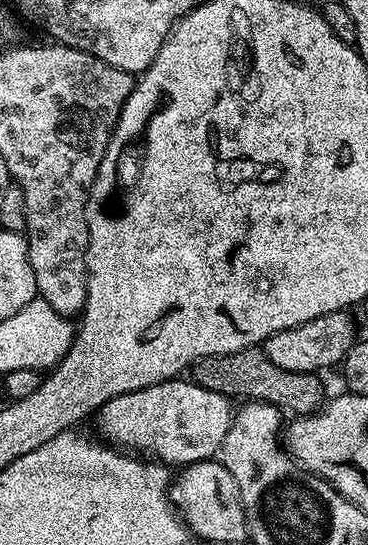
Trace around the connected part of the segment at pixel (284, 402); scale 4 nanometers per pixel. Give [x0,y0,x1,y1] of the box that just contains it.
[190,346,325,416]

